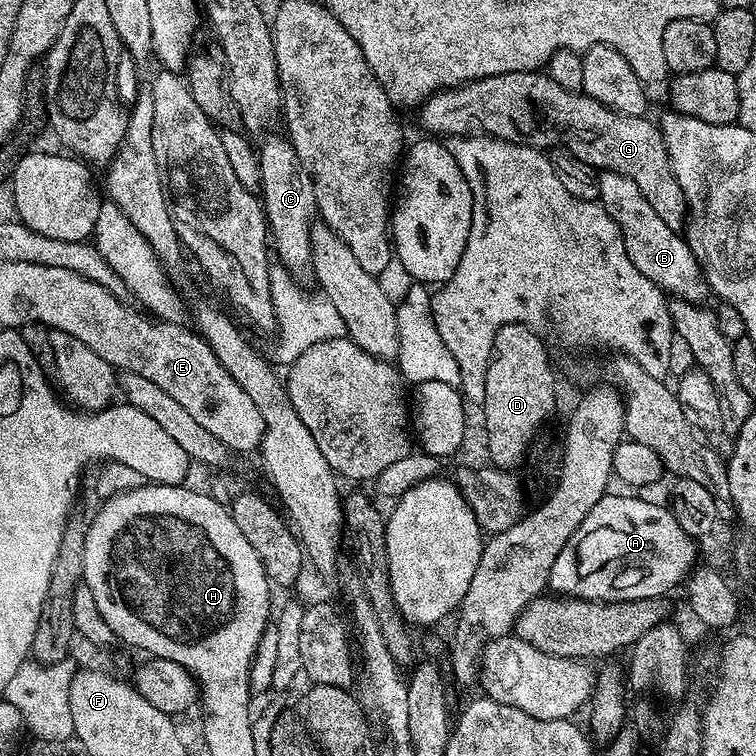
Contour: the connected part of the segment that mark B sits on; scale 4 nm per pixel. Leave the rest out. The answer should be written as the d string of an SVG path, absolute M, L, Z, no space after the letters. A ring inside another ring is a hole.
M600 172L598 183L598 202L608 211L610 218L616 220L626 242L626 254L630 254L630 262L634 262L634 266L638 266L638 270L642 270L642 274L646 274L646 278L650 278L650 282L654 282L669 297L688 300L691 304L707 301L707 296L710 296L708 279L694 258L687 239L679 232L672 232L670 226L658 218L654 206L646 202L630 178L622 178L622 174L613 172Z

